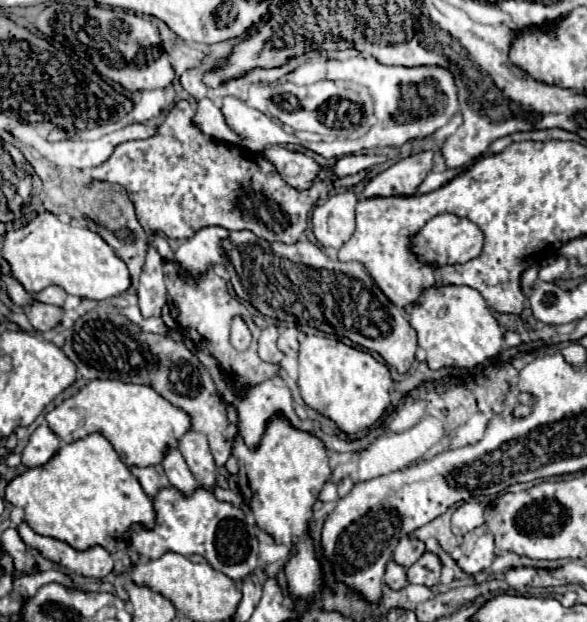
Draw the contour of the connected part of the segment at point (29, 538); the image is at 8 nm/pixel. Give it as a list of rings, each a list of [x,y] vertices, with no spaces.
[[[25,522],[17,530],[27,546],[39,550],[45,558],[73,570],[75,574],[81,574],[87,578],[103,578],[113,570],[113,558],[103,546],[75,550],[67,542],[35,534]]]

